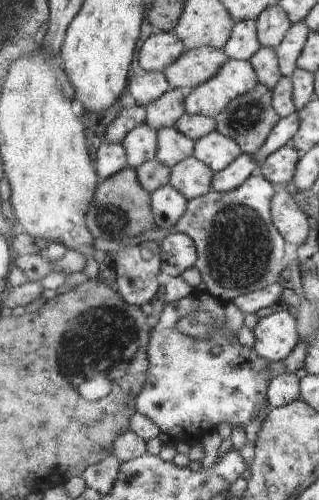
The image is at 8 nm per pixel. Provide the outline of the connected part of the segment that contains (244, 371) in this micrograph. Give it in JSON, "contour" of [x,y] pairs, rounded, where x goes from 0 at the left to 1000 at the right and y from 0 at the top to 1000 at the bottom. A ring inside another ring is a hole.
{"contour":[[[655,582],[611,584],[586,596],[517,610],[492,652],[480,656],[467,690],[467,754],[429,800],[429,822],[489,842],[536,882],[577,880],[608,890],[633,882],[646,866],[683,858],[696,846],[718,846],[727,854],[759,854],[768,860],[771,850],[784,850],[821,822],[843,828],[856,818],[843,804],[843,774],[856,760],[846,746],[850,722],[821,714],[799,698],[787,712],[777,710],[781,702],[752,676],[721,652],[708,654],[718,646],[712,612],[715,606]],[[627,620],[658,624],[680,638],[680,658],[655,680],[614,678],[567,658],[571,642]]]}

